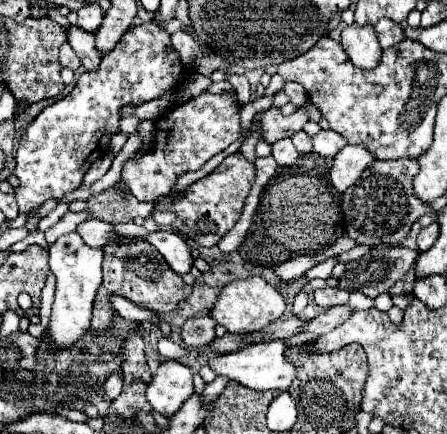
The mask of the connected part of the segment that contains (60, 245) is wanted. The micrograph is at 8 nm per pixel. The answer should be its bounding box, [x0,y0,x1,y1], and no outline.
[44,233,102,349]

